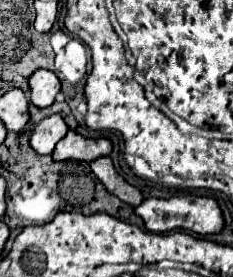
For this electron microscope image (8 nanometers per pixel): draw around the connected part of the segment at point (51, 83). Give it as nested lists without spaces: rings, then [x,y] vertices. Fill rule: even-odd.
[[[36,70],[28,78],[30,104],[36,108],[48,108],[60,92],[60,80],[50,70]]]

